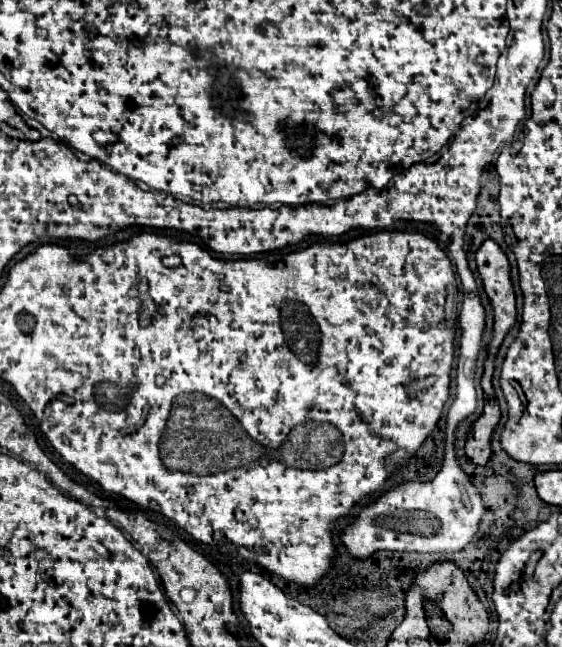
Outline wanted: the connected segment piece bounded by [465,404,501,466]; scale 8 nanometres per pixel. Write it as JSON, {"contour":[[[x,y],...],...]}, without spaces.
{"contour":[[[485,404],[485,410],[481,418],[473,424],[471,434],[465,442],[465,454],[475,462],[475,464],[487,464],[493,456],[491,452],[491,436],[495,426],[501,420],[501,408],[499,404]]]}

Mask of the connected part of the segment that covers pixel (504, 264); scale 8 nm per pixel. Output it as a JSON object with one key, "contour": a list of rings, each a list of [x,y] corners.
{"contour":[[[485,240],[481,244],[481,248],[477,250],[475,254],[477,258],[477,270],[483,278],[483,286],[485,286],[485,292],[487,296],[491,298],[491,304],[493,304],[493,310],[495,310],[495,334],[493,334],[493,340],[489,344],[489,356],[487,356],[484,364],[484,372],[481,378],[481,386],[485,390],[485,396],[493,396],[494,388],[492,384],[492,378],[494,374],[494,365],[497,353],[499,352],[499,346],[503,344],[503,338],[507,336],[509,328],[515,324],[517,320],[517,310],[515,310],[515,290],[513,290],[513,284],[511,284],[511,266],[509,266],[509,260],[505,256],[505,252],[501,250],[501,246],[495,242],[495,240]]]}

